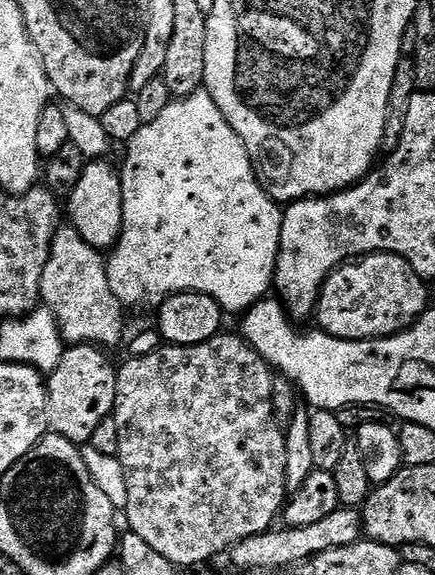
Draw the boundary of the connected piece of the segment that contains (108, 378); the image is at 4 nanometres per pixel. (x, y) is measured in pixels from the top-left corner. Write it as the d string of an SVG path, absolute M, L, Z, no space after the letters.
M71 345L63 352L56 371L48 375L46 383L46 414L50 417L50 429L59 433L64 439L74 442L81 447L87 444L100 427L105 417L111 416L116 403L116 391L118 390L118 369L108 358L103 350L96 345Z

